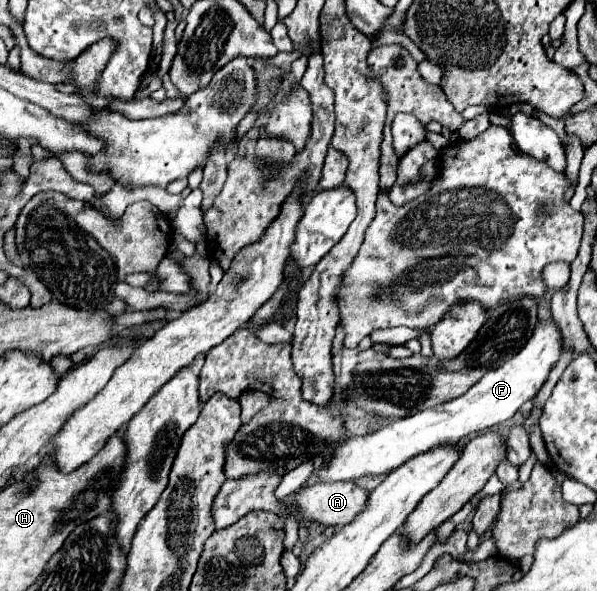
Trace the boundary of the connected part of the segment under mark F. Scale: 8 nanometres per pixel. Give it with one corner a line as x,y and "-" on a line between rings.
540,320
532,336
520,348
520,352
514,354
502,366
486,372
484,378
480,378
466,394
450,402
438,404
436,408
422,410
418,414
384,424
372,434
354,436
354,438
344,440
340,446
336,446
334,454
330,456
328,464
318,472
318,476
324,482
342,482
342,480
356,480
366,474
392,472
394,468
398,468
402,462
406,462
414,454
426,452
440,442
456,444
462,438
464,440
472,438
474,432
504,424
516,414
516,410
524,402
534,400
538,390
544,386
552,366
560,360
562,346
564,346
564,338
556,322

